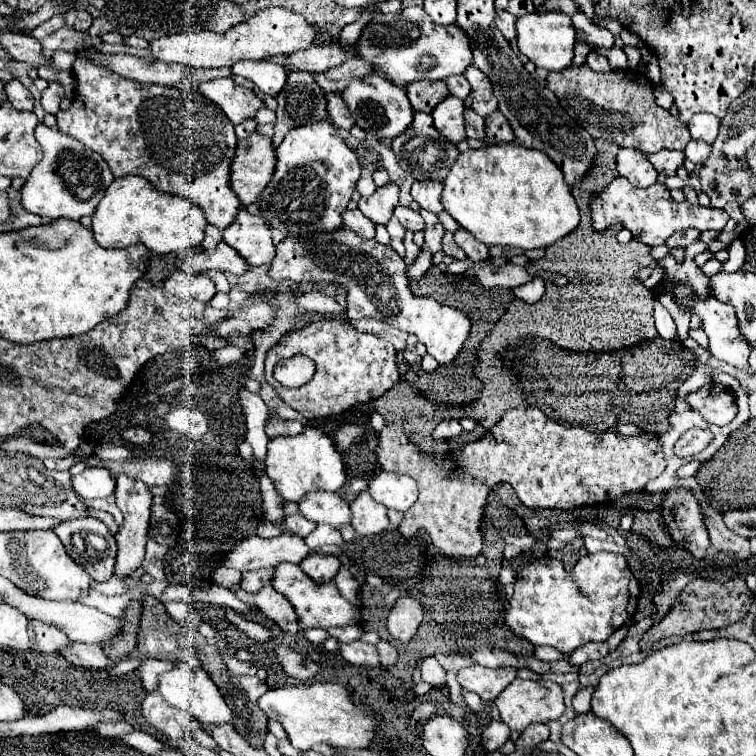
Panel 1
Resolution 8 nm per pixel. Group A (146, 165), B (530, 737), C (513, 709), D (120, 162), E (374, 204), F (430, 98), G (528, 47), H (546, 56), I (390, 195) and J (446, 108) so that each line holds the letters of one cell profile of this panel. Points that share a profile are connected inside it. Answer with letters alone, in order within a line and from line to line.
A D
B
C
E I
F
G H
J

